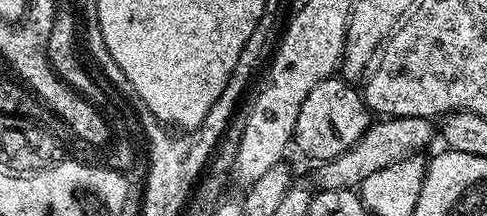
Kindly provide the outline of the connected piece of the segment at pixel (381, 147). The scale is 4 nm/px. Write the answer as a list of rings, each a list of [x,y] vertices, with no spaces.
[[[386,118],[374,121],[365,135],[347,152],[337,158],[329,158],[325,162],[317,162],[313,170],[312,185],[317,190],[343,188],[357,190],[367,180],[367,176],[379,172],[379,168],[387,168],[387,164],[395,164],[404,158],[412,158],[422,153],[424,146],[435,142],[435,126],[428,118]]]

